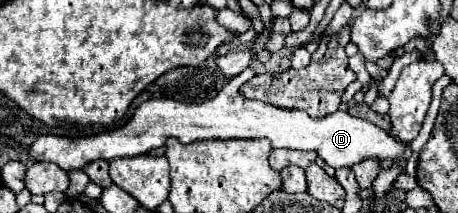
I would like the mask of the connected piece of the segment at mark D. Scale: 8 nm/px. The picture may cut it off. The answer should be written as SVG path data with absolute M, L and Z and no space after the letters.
M247 67L243 73L239 73L237 77L233 77L213 99L203 101L203 103L181 103L175 99L151 99L145 101L137 107L137 111L133 113L133 117L119 129L113 131L103 131L91 137L81 137L81 139L67 139L67 137L59 137L59 135L41 135L37 137L29 147L27 147L27 155L33 163L55 163L59 165L63 171L71 171L71 169L83 169L87 163L97 161L97 159L117 159L117 157L135 157L135 155L143 155L149 149L155 147L163 147L167 137L177 137L181 143L193 143L193 141L201 141L201 139L257 139L257 137L265 137L271 141L271 145L277 147L287 147L287 149L305 149L305 151L317 151L317 155L331 167L339 169L339 167L353 167L365 159L377 159L379 163L387 163L387 161L397 161L403 153L405 153L405 143L397 141L395 137L391 137L387 131L379 129L377 125L353 117L351 113L345 111L335 111L327 117L319 117L313 119L309 117L305 111L289 111L289 109L279 109L261 101L251 101L239 95L239 87L249 79L247 75L255 75L255 71L251 67Z

